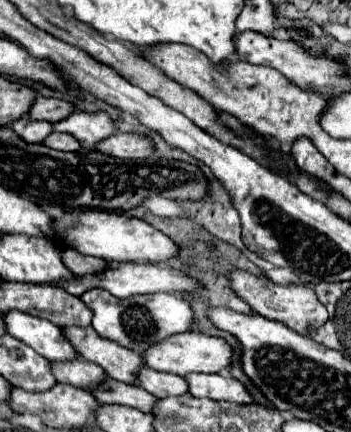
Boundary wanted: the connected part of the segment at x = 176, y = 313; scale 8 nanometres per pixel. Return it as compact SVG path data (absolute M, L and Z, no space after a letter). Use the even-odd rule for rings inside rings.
M94 289L94 291L86 291L80 299L94 313L92 327L96 329L96 333L100 337L120 343L122 347L126 347L134 353L142 353L146 347L150 347L170 335L192 329L192 309L190 309L188 301L184 301L178 295L152 293L152 295L132 295L126 299L114 299L114 295L110 295L108 291Z

